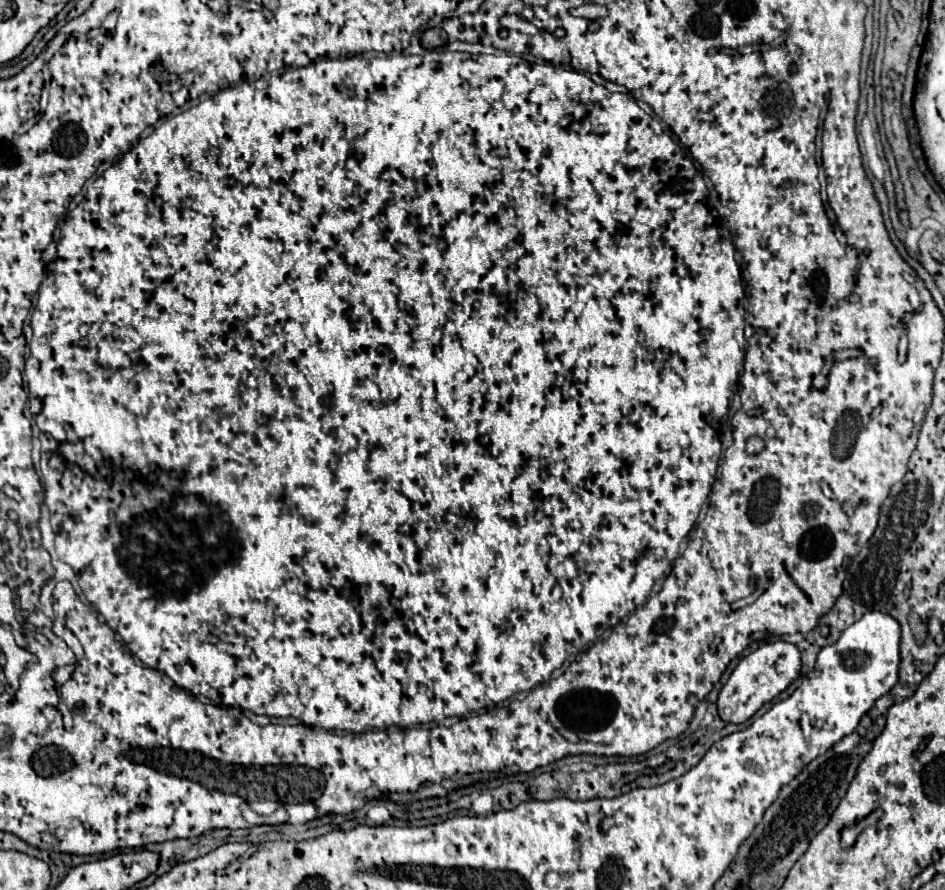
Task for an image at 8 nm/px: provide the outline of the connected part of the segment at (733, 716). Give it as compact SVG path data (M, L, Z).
M770 642L762 644L758 650L740 660L728 682L724 684L718 696L718 714L724 722L742 724L756 714L756 710L784 692L800 676L800 652L788 642Z

